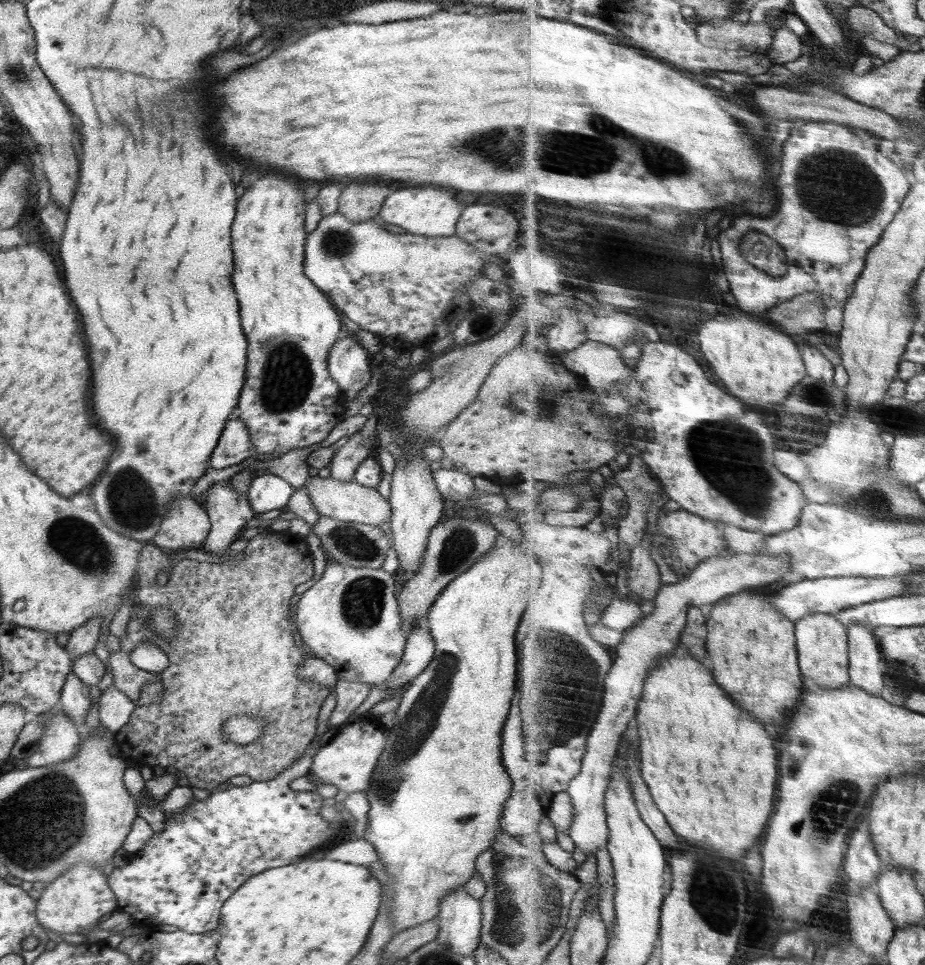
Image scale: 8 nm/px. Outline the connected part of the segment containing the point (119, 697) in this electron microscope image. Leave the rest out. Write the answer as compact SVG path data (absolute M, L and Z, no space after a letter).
M114 685L97 692L97 698L101 725L110 733L117 733L129 721L136 705Z

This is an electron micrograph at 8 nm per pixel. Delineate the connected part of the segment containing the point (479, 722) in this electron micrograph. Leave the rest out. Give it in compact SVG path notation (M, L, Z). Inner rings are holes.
M514 517L505 523L500 523L498 527L500 534L492 550L487 552L483 558L477 560L466 572L456 576L448 586L445 586L444 590L436 597L435 603L429 608L426 617L435 642L433 659L420 675L411 680L411 686L408 686L402 694L401 703L395 711L395 723L386 732L386 748L377 760L375 769L372 771L371 783L366 791L370 810L367 814L368 820L363 838L374 846L379 860L386 867L386 873L390 874L390 882L388 882L388 887L390 887L390 896L388 896L388 899L390 899L389 916L391 916L391 920L393 920L393 924L399 932L406 930L406 928L414 928L435 918L439 912L438 905L448 895L448 892L466 885L476 872L476 858L493 845L498 833L502 831L500 819L503 806L504 810L510 810L513 782L502 764L501 734L518 679L519 655L518 649L515 647L515 634L527 604L527 600L524 600L524 598L528 598L531 592L535 592L538 596L545 575L545 566L541 563L538 552L532 556L529 552L523 550L521 537L512 527L513 519Z

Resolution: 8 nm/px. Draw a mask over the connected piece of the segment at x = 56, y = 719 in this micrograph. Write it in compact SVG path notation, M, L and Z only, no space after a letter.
M58 706L40 715L47 716L42 722L45 731L37 751L28 757L28 766L40 768L70 760L78 752L82 741L73 719L66 716Z

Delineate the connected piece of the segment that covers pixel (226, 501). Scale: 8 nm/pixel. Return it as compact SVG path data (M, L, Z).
M228 480L213 484L205 511L209 516L211 531L201 548L203 552L223 559L227 557L225 552L229 546L241 538L255 512L246 493L236 492Z

